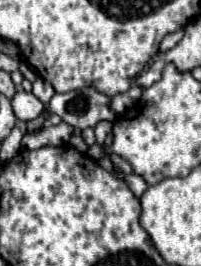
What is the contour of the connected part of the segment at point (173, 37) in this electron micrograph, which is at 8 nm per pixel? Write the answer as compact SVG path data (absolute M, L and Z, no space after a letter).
M180 27L176 33L168 33L168 35L162 39L162 43L160 43L160 51L168 51L168 49L172 49L182 37L184 37L184 27Z

